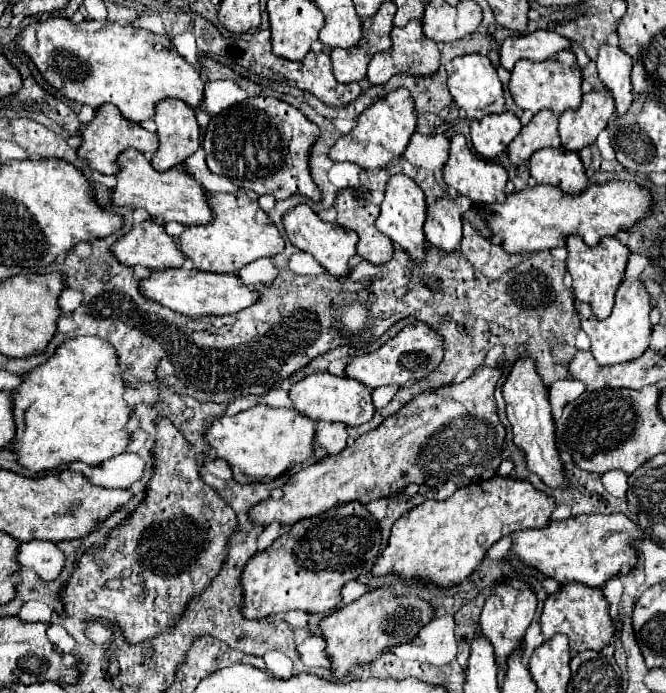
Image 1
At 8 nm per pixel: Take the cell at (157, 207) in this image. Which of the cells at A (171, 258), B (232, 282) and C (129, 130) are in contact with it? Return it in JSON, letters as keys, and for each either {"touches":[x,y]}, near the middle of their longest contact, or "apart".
{"A":{"touches":[158,219]},"B":"apart","C":{"touches":[125,150]}}

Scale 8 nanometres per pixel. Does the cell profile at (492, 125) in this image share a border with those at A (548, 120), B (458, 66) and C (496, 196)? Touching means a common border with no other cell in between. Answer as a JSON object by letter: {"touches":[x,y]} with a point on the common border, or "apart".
{"A":{"touches":[512,139]},"B":{"touches":[489,114]},"C":{"touches":[483,157]}}

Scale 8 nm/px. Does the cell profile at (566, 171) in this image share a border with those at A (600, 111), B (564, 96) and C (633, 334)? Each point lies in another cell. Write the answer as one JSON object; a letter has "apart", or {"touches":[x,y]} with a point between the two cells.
{"A":{"touches":[568,150]},"B":"apart","C":"apart"}

